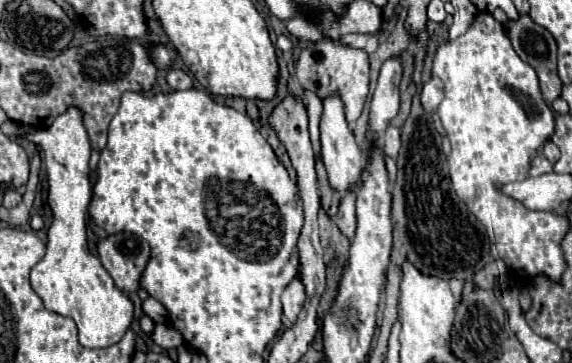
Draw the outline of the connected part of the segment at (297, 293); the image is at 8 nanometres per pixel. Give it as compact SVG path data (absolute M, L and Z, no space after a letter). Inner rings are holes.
M299 276L285 288L283 296L281 296L281 302L283 302L283 314L285 318L293 324L303 308L303 302L305 302L305 292L303 292L303 284L299 280Z

